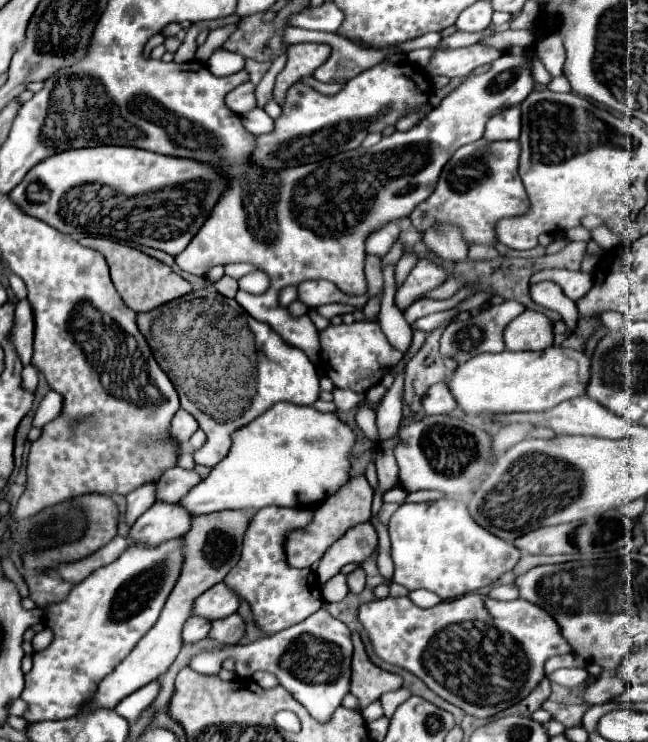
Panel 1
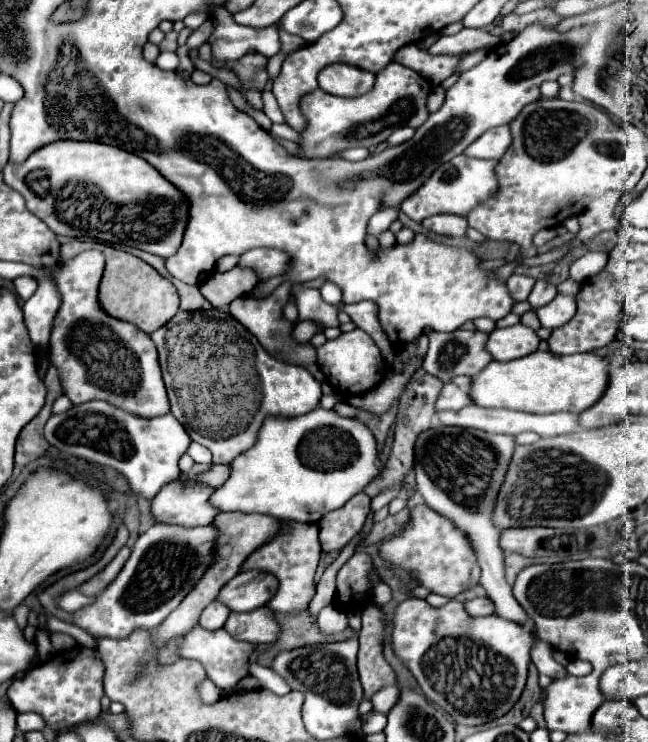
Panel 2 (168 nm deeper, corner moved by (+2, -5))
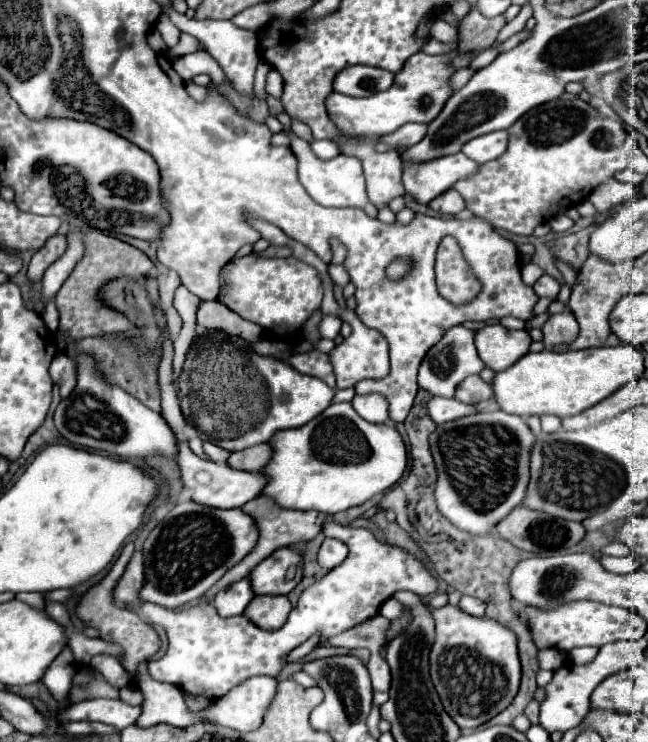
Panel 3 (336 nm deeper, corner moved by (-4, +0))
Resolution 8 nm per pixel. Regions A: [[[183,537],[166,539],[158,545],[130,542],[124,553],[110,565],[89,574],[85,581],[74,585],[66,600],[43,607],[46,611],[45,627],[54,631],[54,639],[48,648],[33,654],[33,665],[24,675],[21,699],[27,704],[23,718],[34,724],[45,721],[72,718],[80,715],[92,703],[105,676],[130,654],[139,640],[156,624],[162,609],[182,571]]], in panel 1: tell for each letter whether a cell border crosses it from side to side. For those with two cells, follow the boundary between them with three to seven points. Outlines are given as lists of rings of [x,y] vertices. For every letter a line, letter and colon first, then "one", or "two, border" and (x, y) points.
A: one

